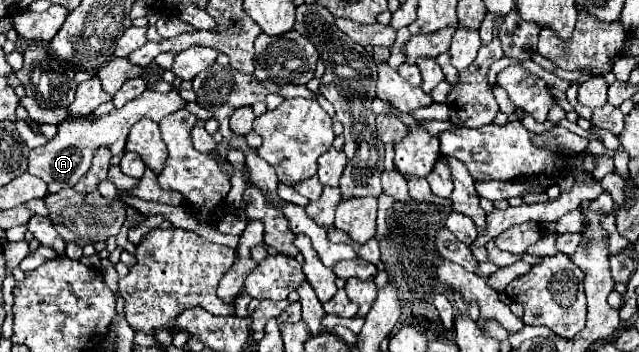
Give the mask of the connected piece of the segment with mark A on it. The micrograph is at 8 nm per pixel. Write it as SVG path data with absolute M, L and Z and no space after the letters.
M171 89L169 93L157 93L157 91L145 91L141 93L137 99L129 101L125 107L121 109L113 109L111 113L103 115L99 121L95 123L85 123L85 121L65 121L59 125L59 133L47 141L45 145L31 149L29 151L29 169L27 173L43 179L47 183L47 191L49 193L57 193L63 187L75 187L75 183L85 175L85 171L89 169L89 163L93 159L93 153L99 147L109 147L113 155L123 153L125 149L125 141L127 135L131 131L131 127L143 119L149 117L151 121L159 123L163 117L167 117L169 113L175 113L179 109L183 109L187 105L187 101L179 95L177 89Z

